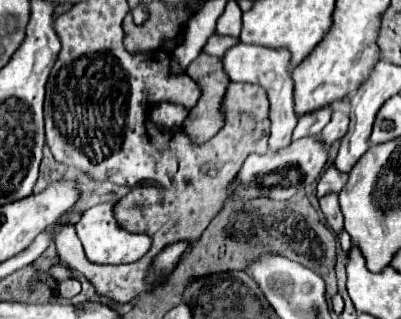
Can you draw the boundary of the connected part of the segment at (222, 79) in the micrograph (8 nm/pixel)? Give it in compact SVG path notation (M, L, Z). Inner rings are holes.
M199 53L187 75L199 83L203 95L185 119L183 129L191 135L191 139L195 139L195 143L205 143L225 125L221 105L231 81L223 69L221 57L211 57L207 53Z

